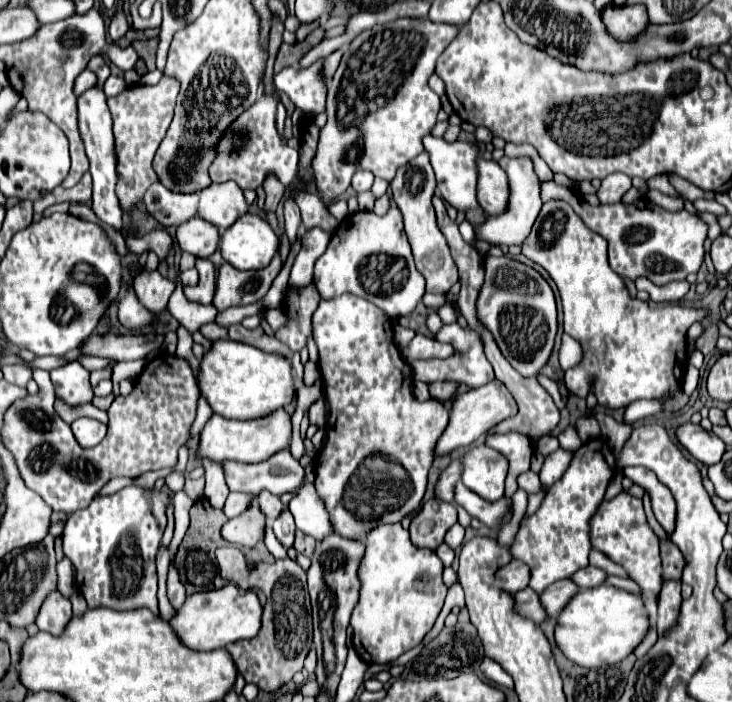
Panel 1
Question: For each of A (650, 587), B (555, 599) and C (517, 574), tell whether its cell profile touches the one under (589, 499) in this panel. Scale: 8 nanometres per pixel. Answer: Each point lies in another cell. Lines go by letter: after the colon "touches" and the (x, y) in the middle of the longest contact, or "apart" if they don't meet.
A: touches (590, 524)
B: touches (553, 583)
C: touches (528, 567)

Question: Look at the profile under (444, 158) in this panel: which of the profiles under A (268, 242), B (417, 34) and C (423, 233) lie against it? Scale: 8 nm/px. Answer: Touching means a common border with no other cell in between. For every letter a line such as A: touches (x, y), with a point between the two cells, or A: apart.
A: apart
B: touches (423, 140)
C: touches (432, 169)

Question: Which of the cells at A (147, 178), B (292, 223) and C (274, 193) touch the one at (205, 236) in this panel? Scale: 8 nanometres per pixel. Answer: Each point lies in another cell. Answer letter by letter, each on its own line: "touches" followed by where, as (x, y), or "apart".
A: apart
B: apart
C: apart

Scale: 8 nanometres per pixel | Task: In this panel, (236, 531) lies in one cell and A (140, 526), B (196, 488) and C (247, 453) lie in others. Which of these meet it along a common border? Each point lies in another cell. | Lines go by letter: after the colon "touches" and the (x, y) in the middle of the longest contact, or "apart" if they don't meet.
A: apart
B: apart
C: apart

